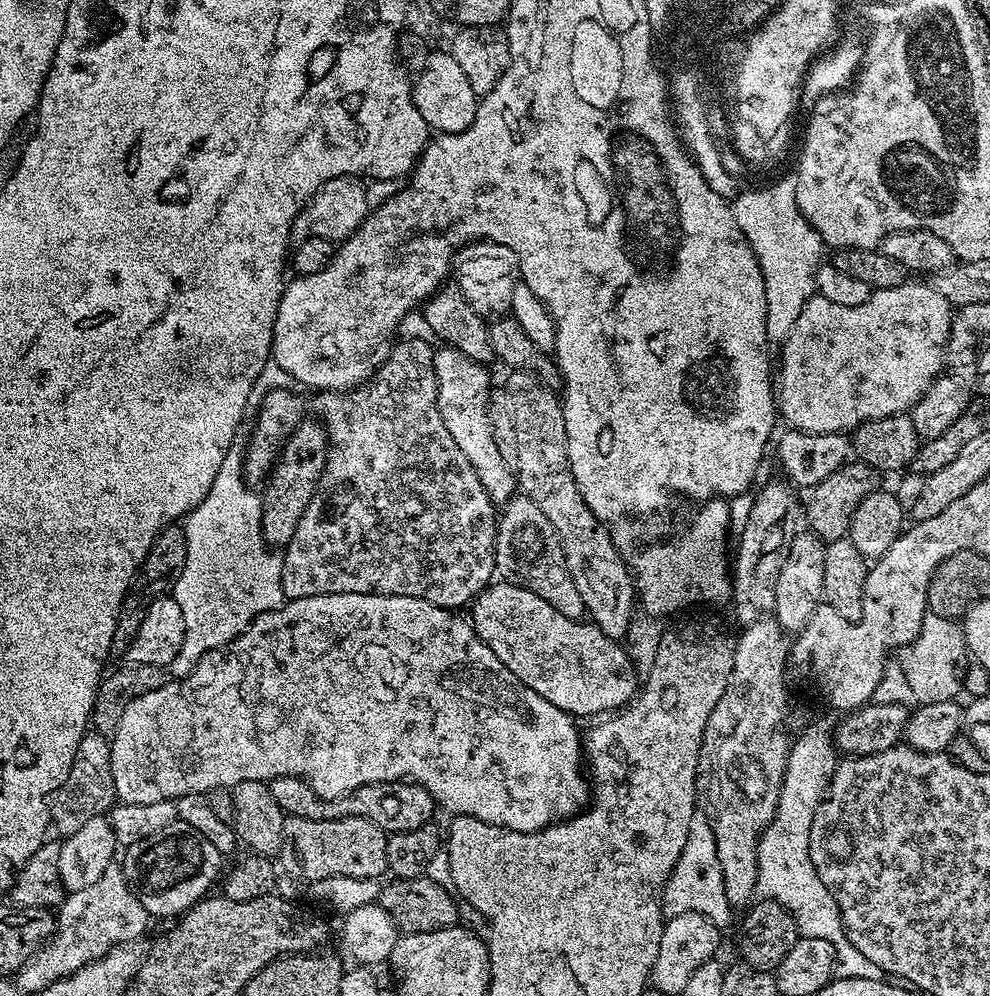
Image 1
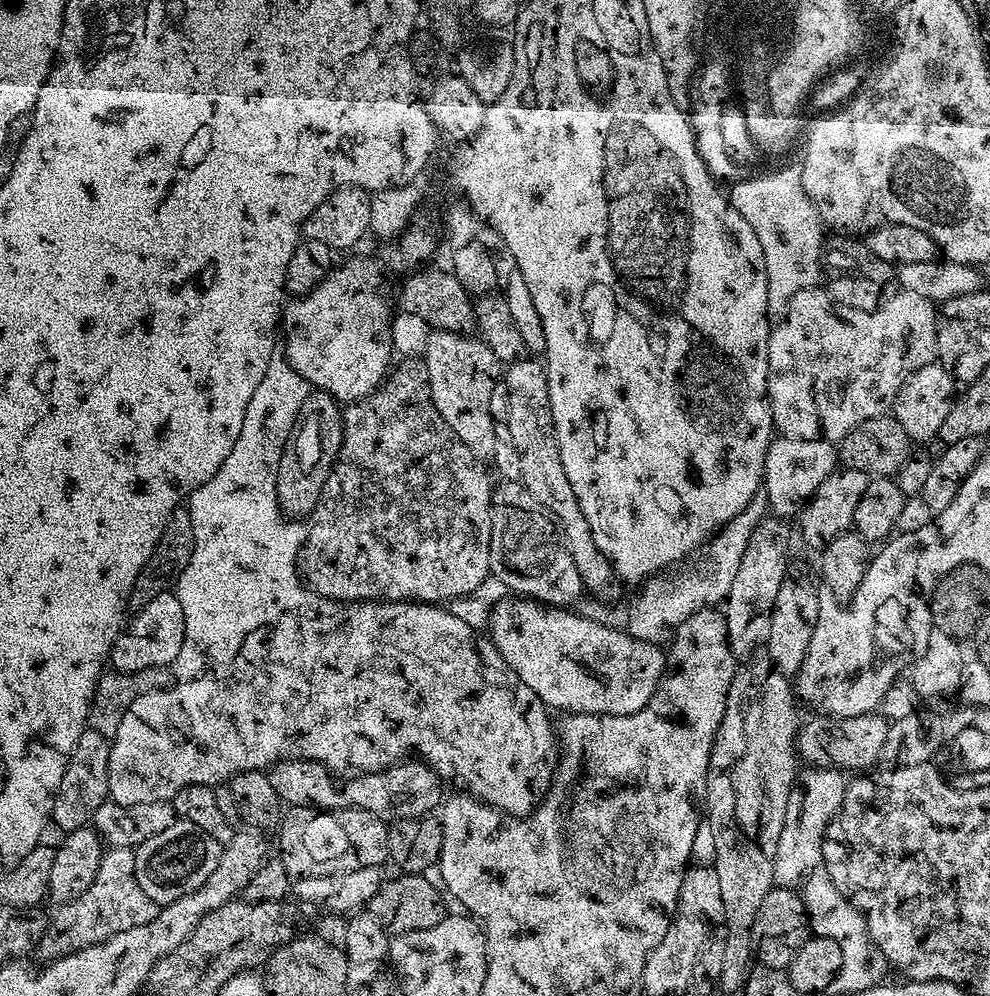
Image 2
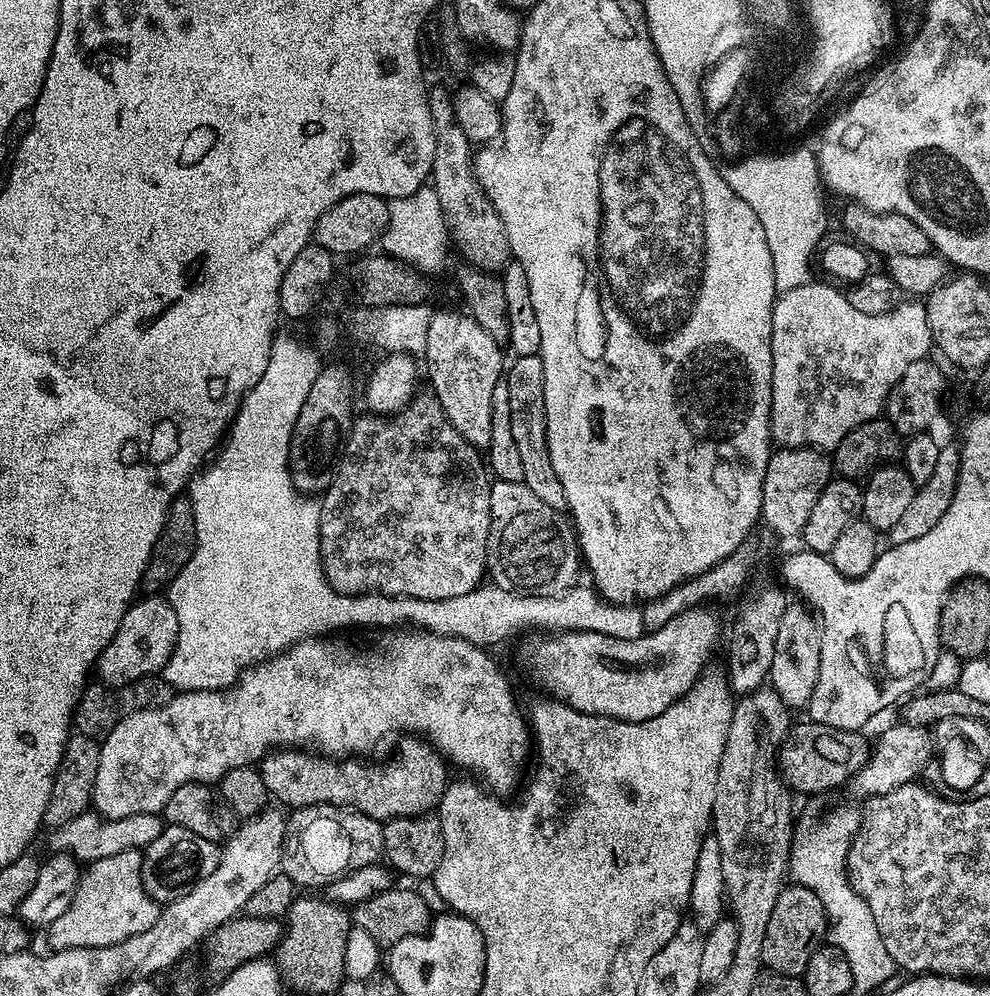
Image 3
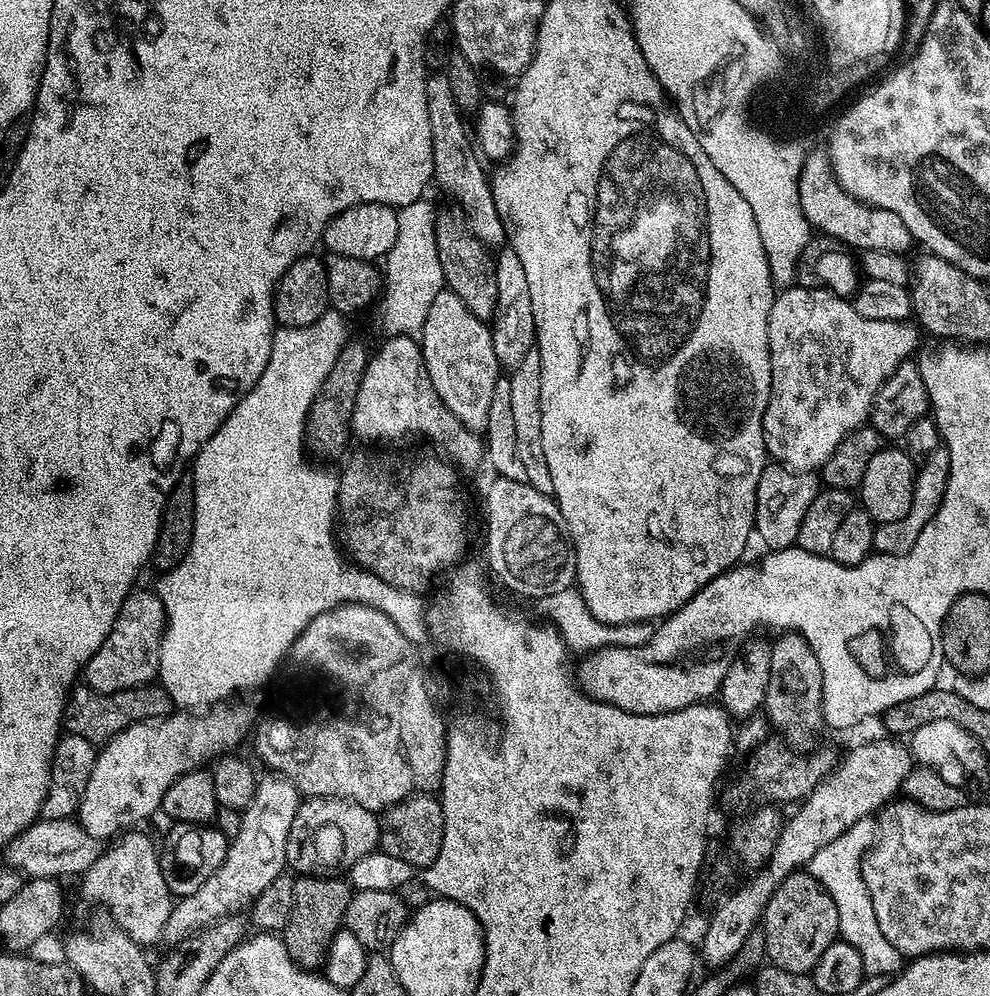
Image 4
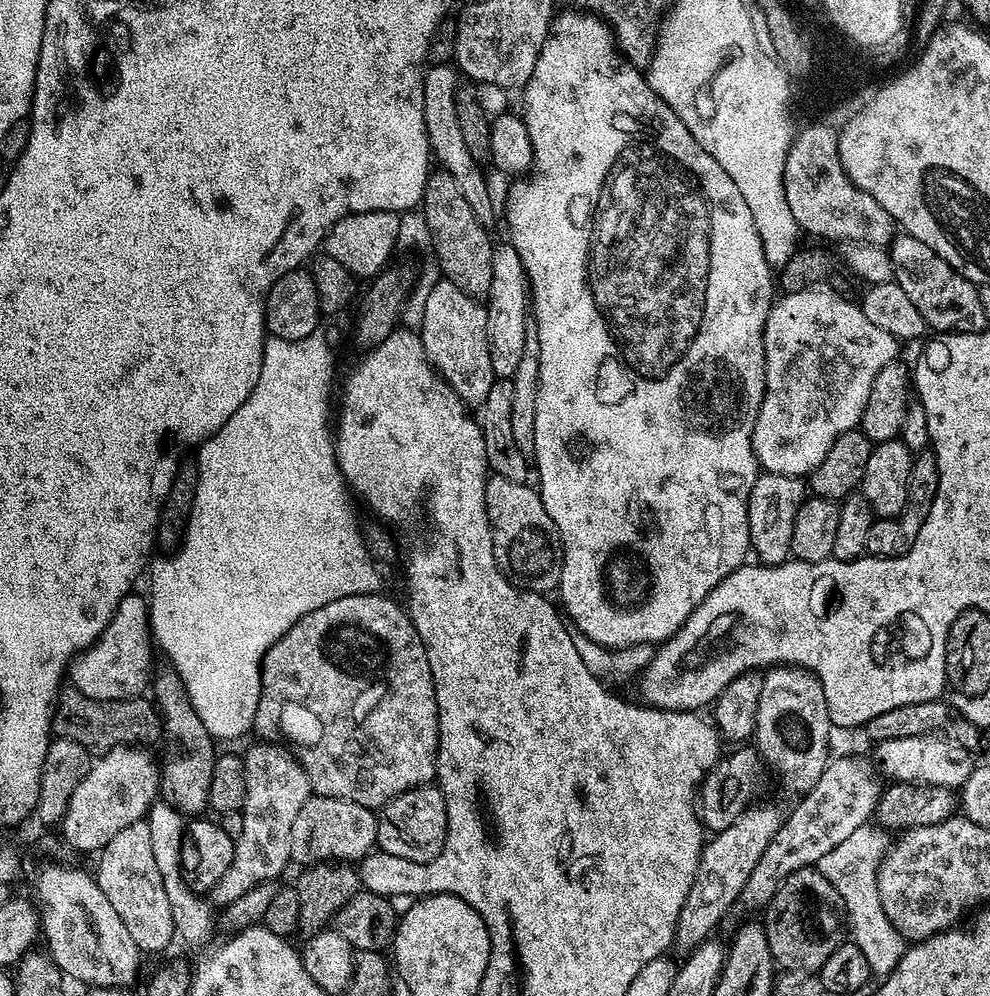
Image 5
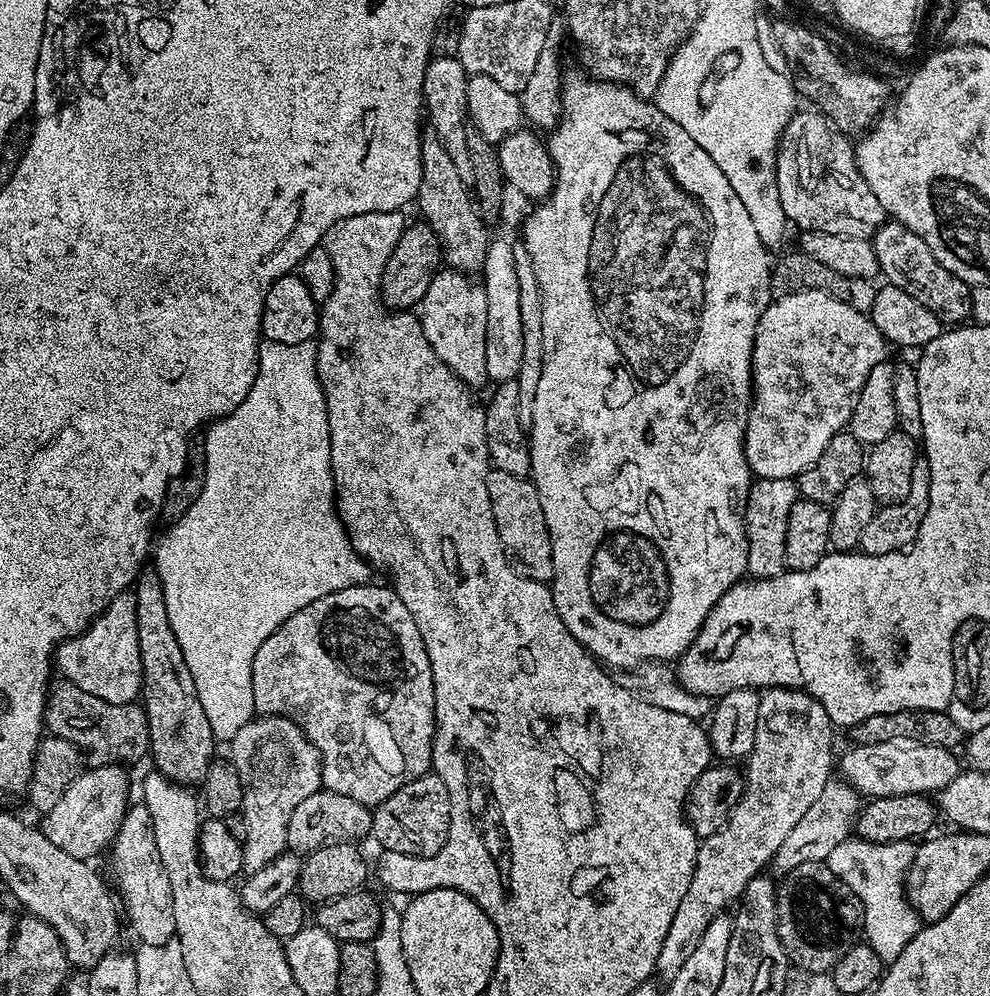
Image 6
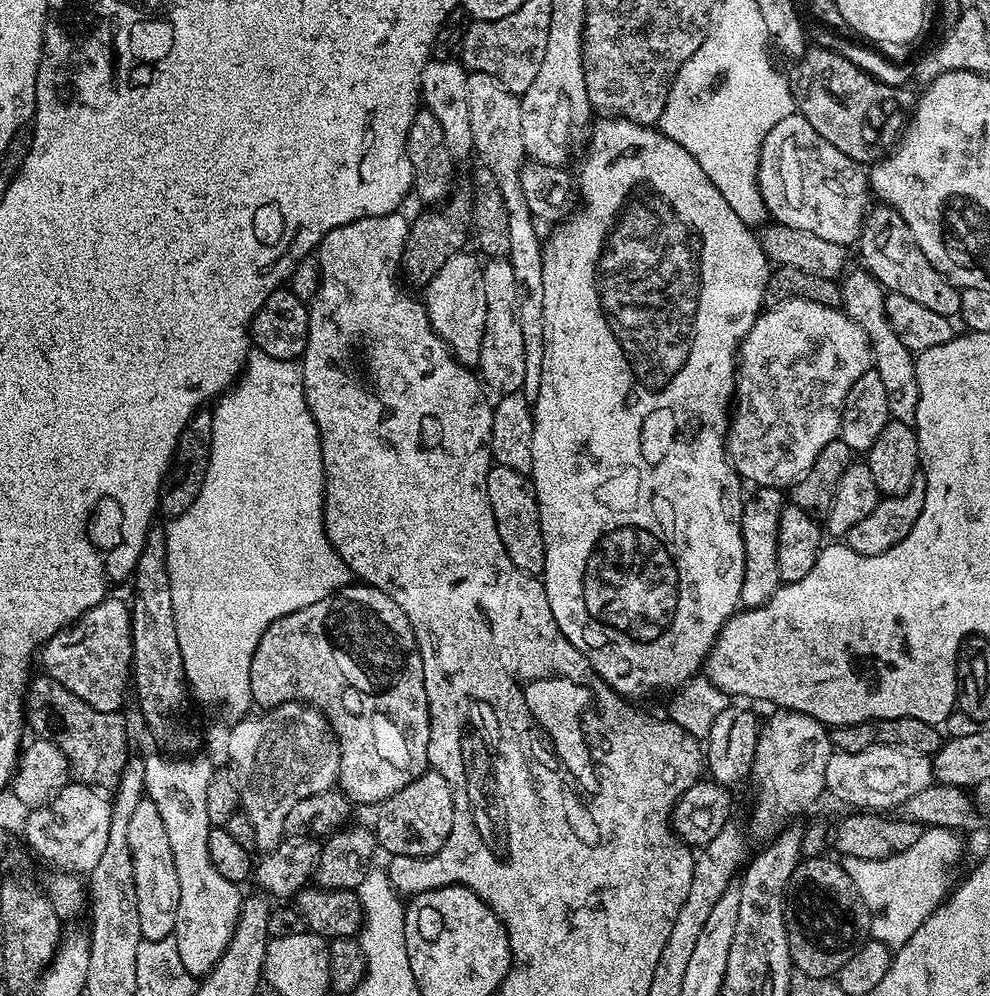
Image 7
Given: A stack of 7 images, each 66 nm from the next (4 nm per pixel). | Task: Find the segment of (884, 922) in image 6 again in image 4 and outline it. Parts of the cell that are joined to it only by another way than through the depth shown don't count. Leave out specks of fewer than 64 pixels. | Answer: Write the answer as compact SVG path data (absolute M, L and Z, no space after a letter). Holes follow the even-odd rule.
M860 823L855 824L850 831L834 838L834 842L822 846L822 850L818 850L818 854L808 860L806 870L828 891L830 898L834 898L838 906L840 936L850 946L854 946L854 950L858 950L865 973L869 977L888 978L901 971L902 957L898 950L894 950L894 946L890 946L890 942L886 942L886 934L882 934L882 929L878 926L878 918L874 914L874 906L862 878L860 861L871 847L868 843L868 832L860 836Z

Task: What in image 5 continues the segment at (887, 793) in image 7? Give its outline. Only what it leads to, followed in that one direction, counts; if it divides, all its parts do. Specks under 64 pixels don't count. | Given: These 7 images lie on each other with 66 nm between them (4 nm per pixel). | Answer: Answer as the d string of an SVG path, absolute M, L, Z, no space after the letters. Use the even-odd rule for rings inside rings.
M939 734L881 740L875 748L875 767L879 775L889 776L888 780L895 783L929 784L958 790L966 778L970 778L974 767L973 753L969 749L958 746Z

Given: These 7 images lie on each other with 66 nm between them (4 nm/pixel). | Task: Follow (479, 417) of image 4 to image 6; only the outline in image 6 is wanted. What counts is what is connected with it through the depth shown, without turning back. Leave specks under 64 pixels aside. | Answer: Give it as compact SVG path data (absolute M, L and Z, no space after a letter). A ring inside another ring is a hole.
M441 270L430 282L418 305L418 319L426 334L426 342L434 346L434 354L473 390L489 383L486 374L486 294L483 283L476 284L471 275Z

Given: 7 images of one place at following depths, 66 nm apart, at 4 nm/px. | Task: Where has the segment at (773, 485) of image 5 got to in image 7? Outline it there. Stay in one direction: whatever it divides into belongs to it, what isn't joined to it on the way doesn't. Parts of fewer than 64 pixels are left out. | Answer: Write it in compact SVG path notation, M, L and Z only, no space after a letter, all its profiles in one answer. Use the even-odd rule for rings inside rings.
M779 488L755 489L756 493L749 495L744 501L744 513L742 514L742 542L744 543L744 577L742 578L742 590L740 591L740 604L744 608L757 608L762 606L776 593L782 581L778 574L778 518L782 514L786 503L786 496Z

